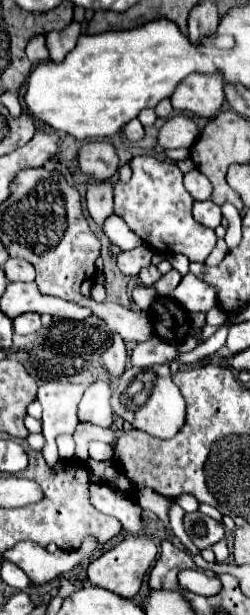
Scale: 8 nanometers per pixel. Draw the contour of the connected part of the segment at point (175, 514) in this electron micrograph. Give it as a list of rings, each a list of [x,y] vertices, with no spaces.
[[[173,501],[168,512],[169,524],[180,542],[188,549],[188,551],[195,554],[198,550],[184,530],[184,515],[185,511],[175,501]]]

